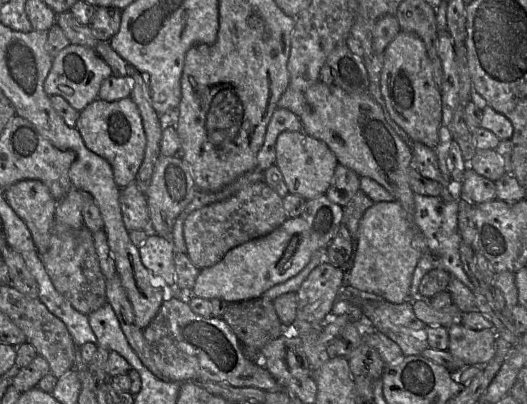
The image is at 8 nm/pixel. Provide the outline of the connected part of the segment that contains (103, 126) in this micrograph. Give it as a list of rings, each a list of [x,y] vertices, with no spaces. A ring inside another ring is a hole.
[[[97,98],[80,112],[75,128],[86,147],[111,165],[114,181],[120,189],[135,183],[145,155],[146,135],[141,114],[132,99],[107,102]]]

